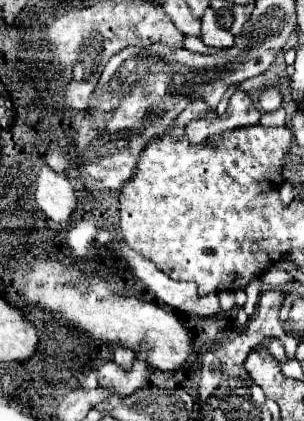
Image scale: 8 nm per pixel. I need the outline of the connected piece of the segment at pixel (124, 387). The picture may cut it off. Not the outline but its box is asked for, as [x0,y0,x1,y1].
[98,352,148,398]

